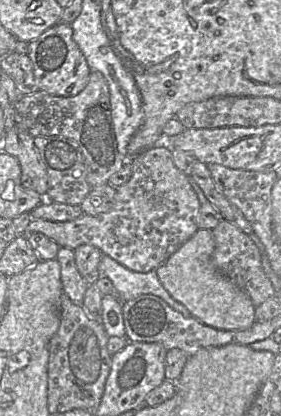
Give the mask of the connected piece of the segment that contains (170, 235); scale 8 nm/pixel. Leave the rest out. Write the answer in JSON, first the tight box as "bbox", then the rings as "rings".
{"bbox":[28,145,200,272],"rings":[[[169,145],[153,146],[129,158],[132,175],[130,180],[116,188],[115,205],[106,213],[95,216],[83,213],[75,220],[52,222],[32,219],[28,233],[39,232],[55,241],[60,247],[76,249],[88,244],[98,248],[124,267],[135,272],[150,272],[164,264],[198,228],[200,202],[190,183],[190,176],[181,172],[174,164]]]}

